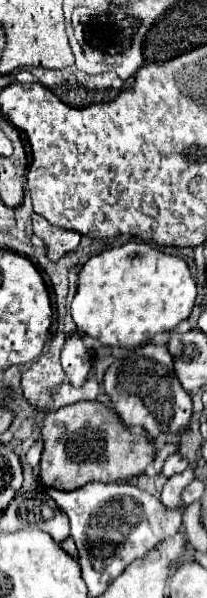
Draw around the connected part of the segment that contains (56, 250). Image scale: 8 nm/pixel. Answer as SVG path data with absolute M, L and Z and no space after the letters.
M32 212L32 226L34 226L34 234L46 242L50 260L58 260L66 252L76 250L80 238L82 238L74 230L62 230L54 224L48 224L48 220L36 212Z

